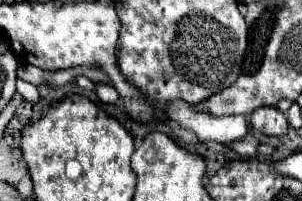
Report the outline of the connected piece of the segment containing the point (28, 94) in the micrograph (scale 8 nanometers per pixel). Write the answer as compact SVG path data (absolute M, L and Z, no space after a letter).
M18 81L16 83L16 91L26 99L26 101L32 101L32 103L36 103L38 99L40 99L40 93L38 93L38 89L34 87L34 85L30 85L30 83L26 83L26 81Z

